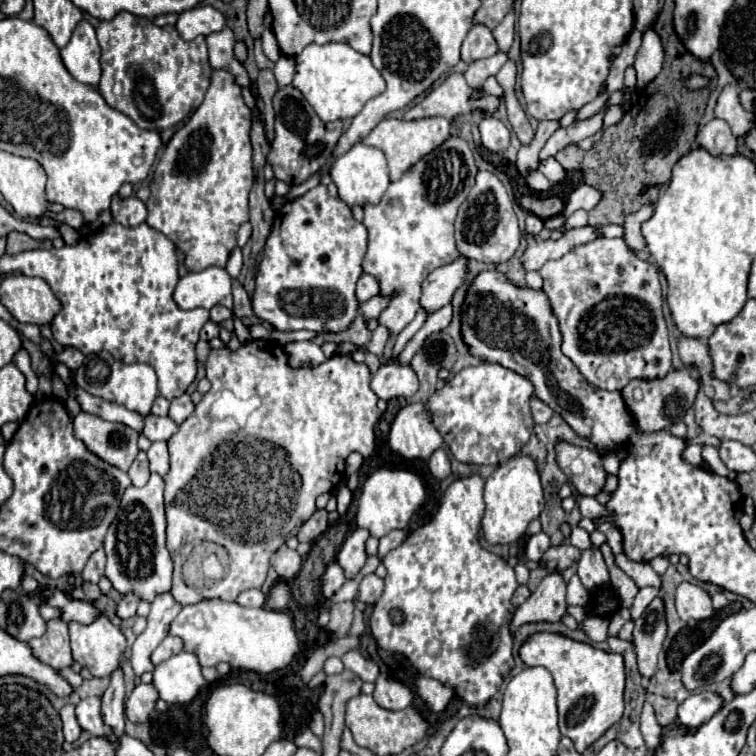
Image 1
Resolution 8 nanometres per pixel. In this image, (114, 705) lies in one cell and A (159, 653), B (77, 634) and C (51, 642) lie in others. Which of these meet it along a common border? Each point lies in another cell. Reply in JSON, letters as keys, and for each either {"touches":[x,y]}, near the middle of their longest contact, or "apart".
{"A":"apart","B":{"touches":[113,671]},"C":"apart"}

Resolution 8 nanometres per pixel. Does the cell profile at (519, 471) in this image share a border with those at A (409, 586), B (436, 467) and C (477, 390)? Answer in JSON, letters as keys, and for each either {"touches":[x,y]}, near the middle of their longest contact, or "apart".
{"A":{"touches":[483,507]},"B":"apart","C":{"touches":[505,461]}}

